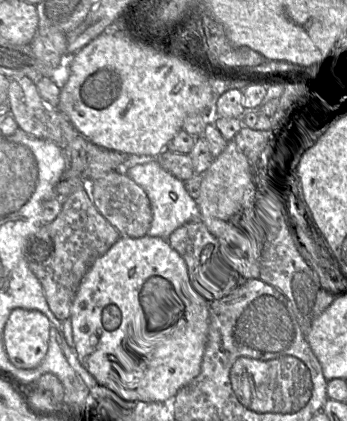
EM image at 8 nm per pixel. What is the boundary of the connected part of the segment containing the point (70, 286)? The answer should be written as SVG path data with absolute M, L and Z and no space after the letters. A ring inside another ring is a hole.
M81 185L61 200L62 209L58 216L28 238L25 258L42 285L50 310L63 322L70 317L71 305L83 277L92 264L117 242L120 233L95 207L87 186Z

